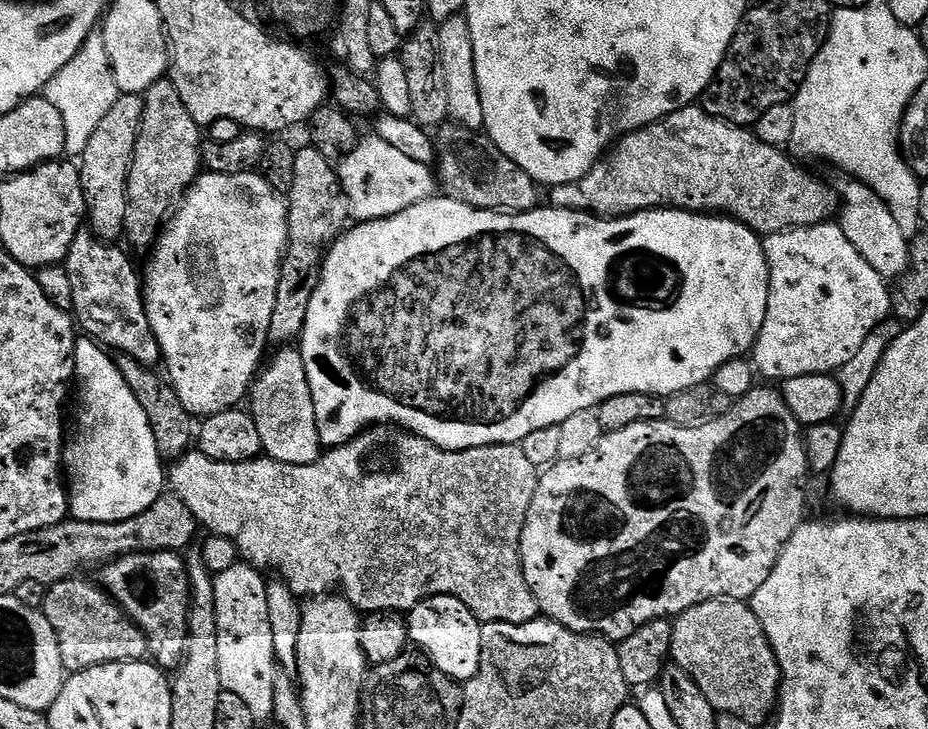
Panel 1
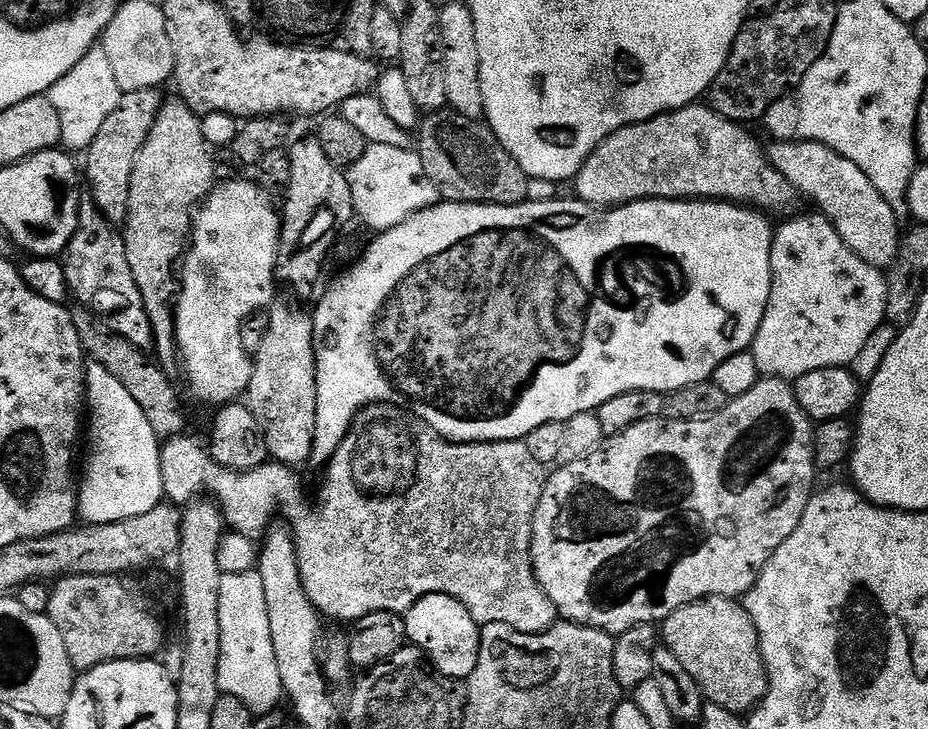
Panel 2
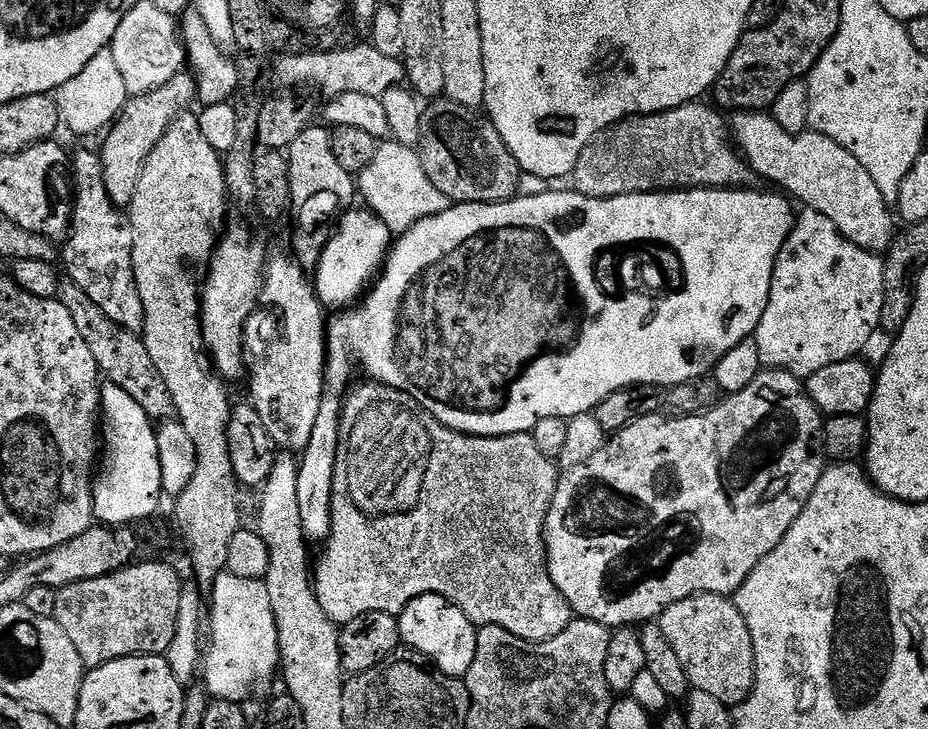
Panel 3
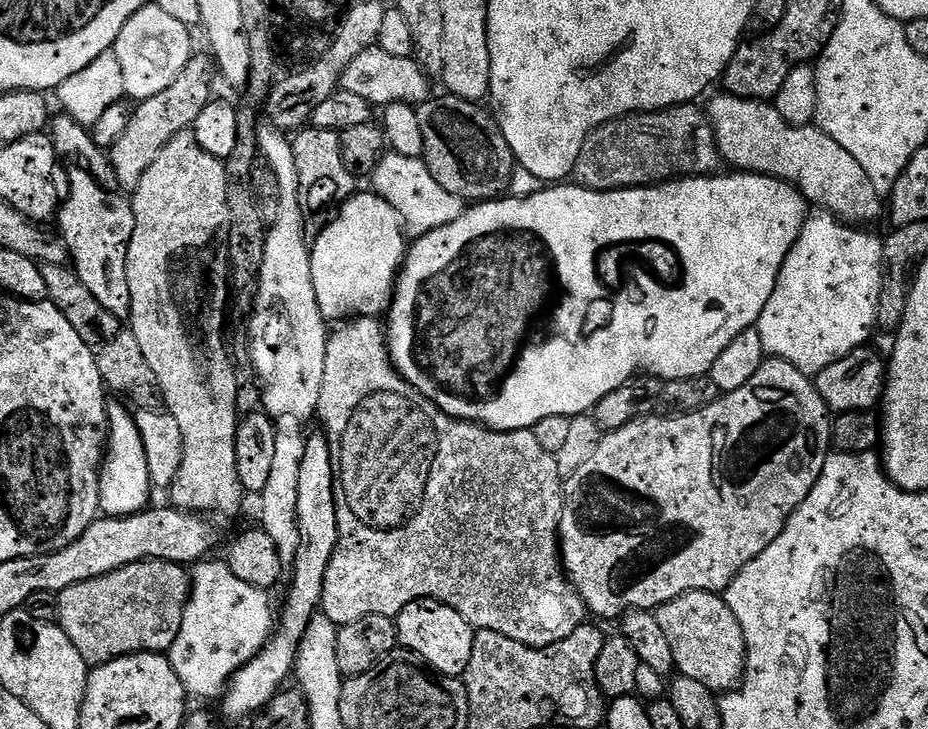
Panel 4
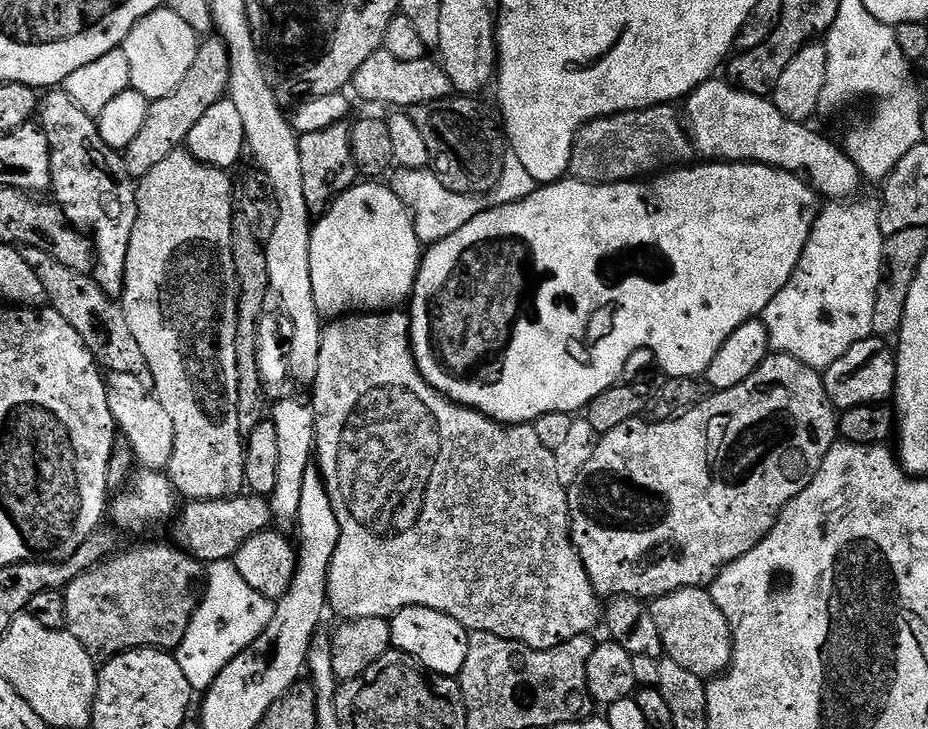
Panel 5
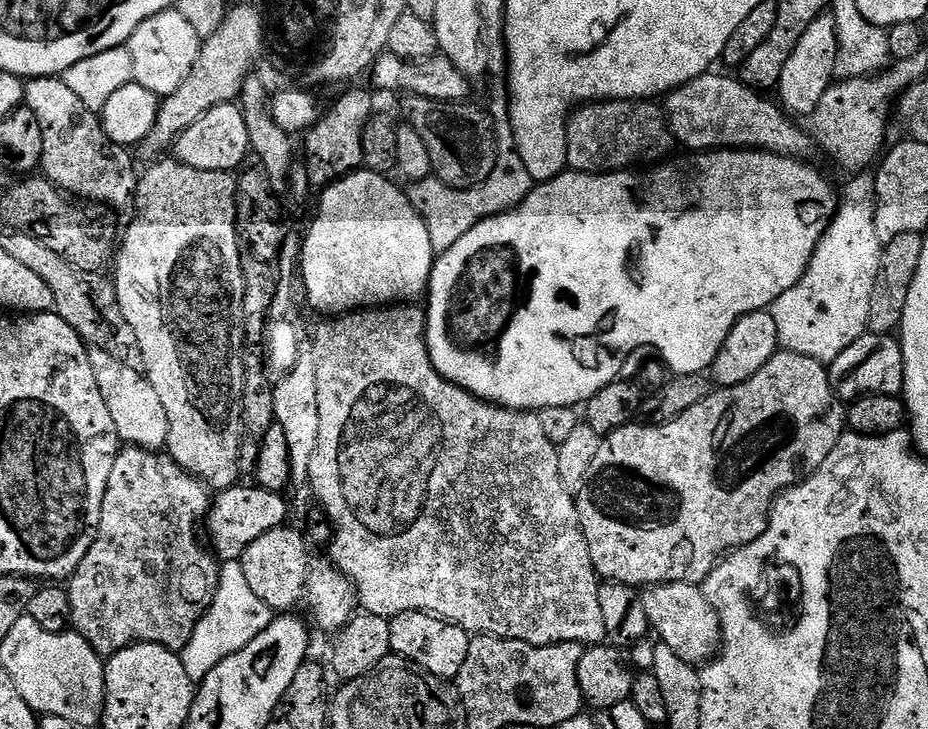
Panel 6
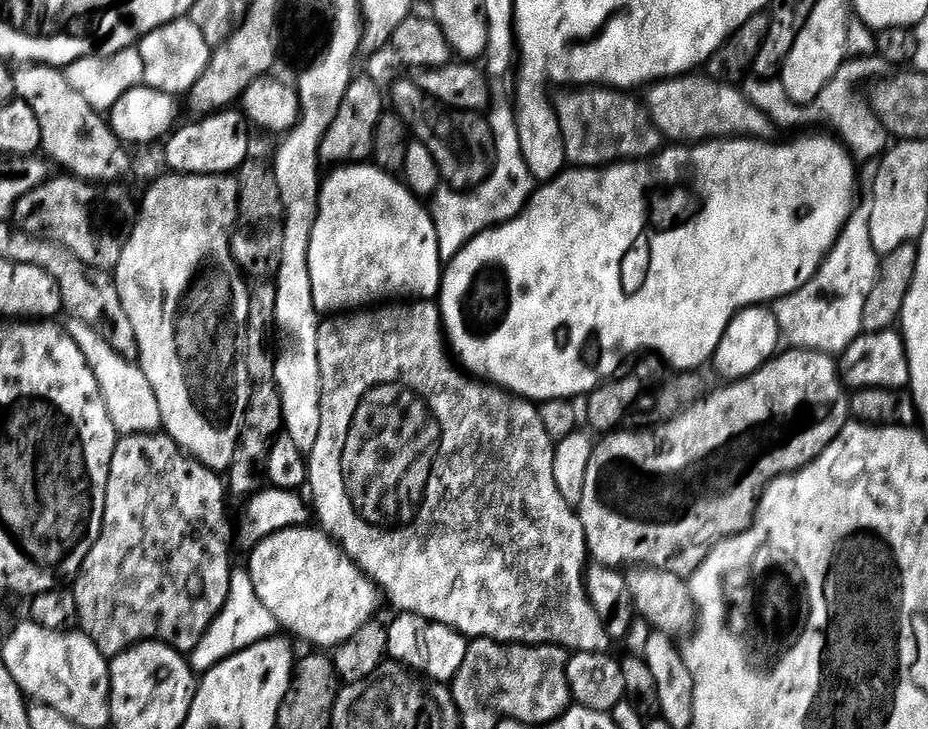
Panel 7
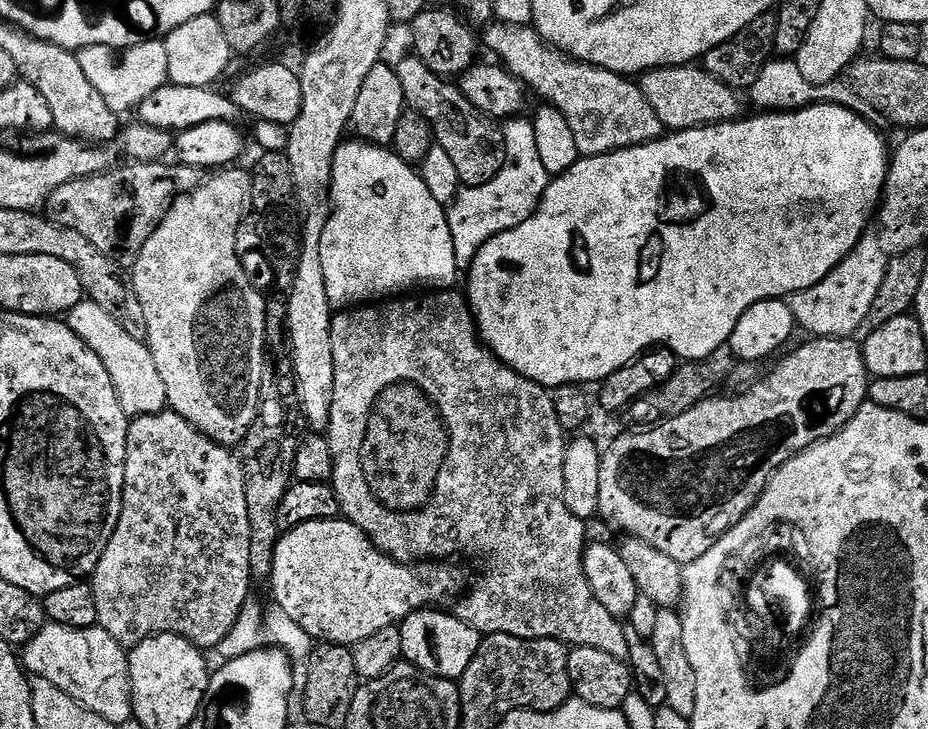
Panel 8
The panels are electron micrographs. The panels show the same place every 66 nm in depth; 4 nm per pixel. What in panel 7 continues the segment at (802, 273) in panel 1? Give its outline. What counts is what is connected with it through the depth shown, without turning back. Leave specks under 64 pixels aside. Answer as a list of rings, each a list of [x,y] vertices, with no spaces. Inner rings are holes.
[[[857,206],[814,278],[802,290],[775,301],[774,311],[783,339],[789,340],[792,348],[804,348],[807,352],[847,352],[864,332],[862,310],[866,310],[870,290],[876,285],[880,261],[870,238],[870,210],[867,206]]]

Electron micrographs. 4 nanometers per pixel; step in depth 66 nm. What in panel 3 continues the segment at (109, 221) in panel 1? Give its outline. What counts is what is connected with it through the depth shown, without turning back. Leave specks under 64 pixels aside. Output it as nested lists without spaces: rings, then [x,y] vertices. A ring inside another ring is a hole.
[[[181,70],[176,76],[166,82],[166,86],[158,86],[150,89],[146,94],[138,94],[124,103],[124,109],[119,116],[112,121],[103,137],[104,145],[98,148],[102,170],[102,178],[106,194],[110,196],[110,202],[124,210],[131,205],[134,198],[134,189],[138,187],[138,174],[154,146],[158,144],[158,138],[166,132],[170,122],[180,113],[189,111],[191,100],[197,99],[196,77],[191,71]]]

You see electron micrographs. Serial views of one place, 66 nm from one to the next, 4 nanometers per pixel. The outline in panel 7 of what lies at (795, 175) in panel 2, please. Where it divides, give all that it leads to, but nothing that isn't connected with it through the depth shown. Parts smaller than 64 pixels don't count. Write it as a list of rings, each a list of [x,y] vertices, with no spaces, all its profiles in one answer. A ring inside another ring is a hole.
[[[700,74],[673,76],[649,87],[646,107],[661,137],[672,142],[707,142],[729,138],[768,138],[774,132],[770,117],[758,110],[739,87]]]

